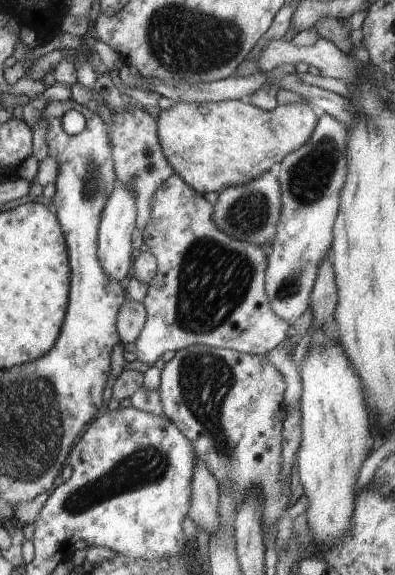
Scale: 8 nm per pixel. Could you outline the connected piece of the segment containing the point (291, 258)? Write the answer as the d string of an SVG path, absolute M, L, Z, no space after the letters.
M322 114L316 122L311 138L300 149L288 154L281 161L281 212L273 235L272 251L267 256L265 290L270 298L272 311L292 323L310 307L311 293L319 277L319 268L330 255L333 242L333 225L340 207L340 192L347 176L347 151L351 129L333 115Z

